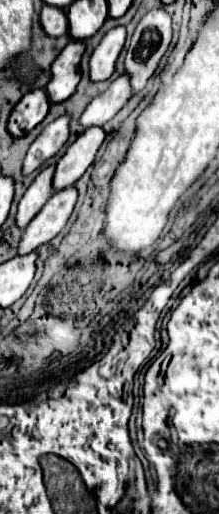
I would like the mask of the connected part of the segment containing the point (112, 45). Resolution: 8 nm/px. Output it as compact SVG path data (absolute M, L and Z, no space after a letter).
M114 27L110 29L100 45L94 49L90 57L90 79L92 81L106 81L114 73L116 59L124 47L126 41L126 27Z

